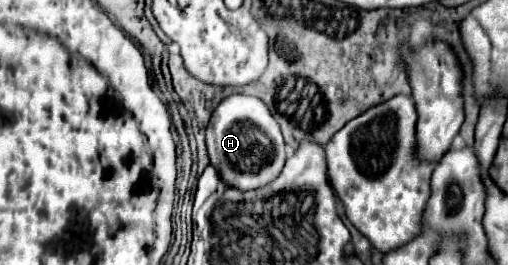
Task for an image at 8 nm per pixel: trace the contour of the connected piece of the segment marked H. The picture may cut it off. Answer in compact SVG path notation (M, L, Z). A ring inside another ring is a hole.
M231 95L219 103L207 127L207 149L211 165L223 181L241 191L267 185L285 165L285 143L279 123L261 99L249 95Z

